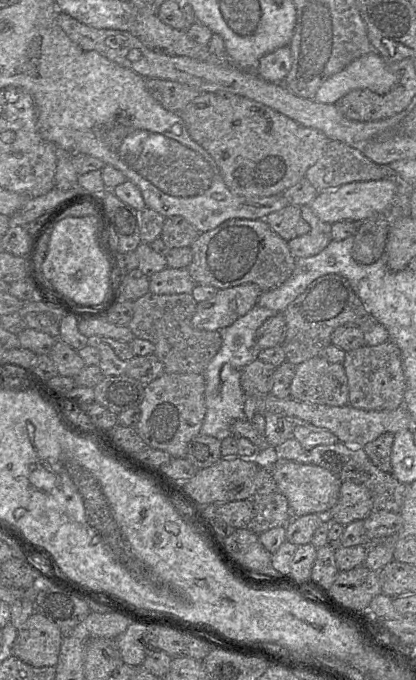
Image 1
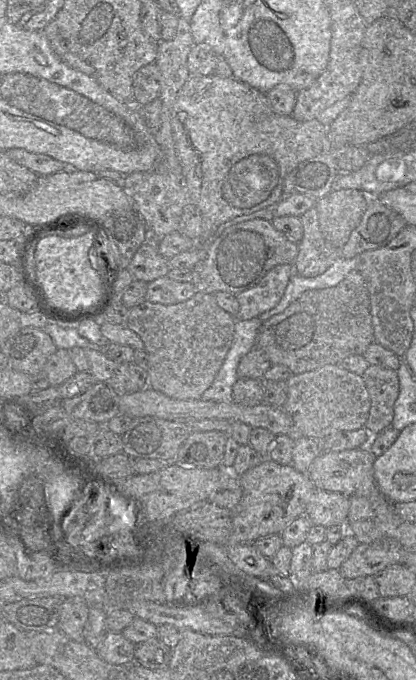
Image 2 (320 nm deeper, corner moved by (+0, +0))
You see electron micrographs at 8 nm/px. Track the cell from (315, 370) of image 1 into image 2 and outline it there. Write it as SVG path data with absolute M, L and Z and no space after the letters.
M328 364L313 371L292 375L287 380L288 397L283 409L295 423L295 433L323 440L331 433L364 428L371 399L364 378L339 364Z

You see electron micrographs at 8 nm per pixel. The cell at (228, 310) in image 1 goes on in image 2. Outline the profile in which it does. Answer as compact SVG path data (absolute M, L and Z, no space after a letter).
M293 264L278 265L256 286L237 294L239 312L236 319L249 320L274 308L283 297L294 273Z

